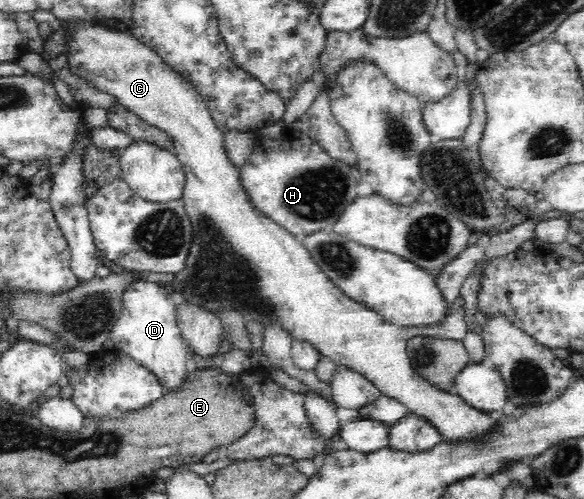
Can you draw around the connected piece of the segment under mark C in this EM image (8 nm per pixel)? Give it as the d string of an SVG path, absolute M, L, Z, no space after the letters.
M76 23L75 27L77 29L69 42L69 68L94 83L100 91L116 97L120 105L134 111L146 122L165 130L175 142L174 152L181 160L185 172L182 197L192 221L194 238L187 268L175 275L174 282L168 286L170 292L174 290L176 296L200 302L210 310L237 308L244 315L251 314L263 325L284 326L293 338L310 341L321 355L331 358L335 364L345 363L346 366L352 366L354 370L365 374L382 394L399 400L410 413L414 412L429 419L434 426L439 427L444 439L462 438L463 435L478 434L479 431L490 428L495 414L470 406L455 391L443 391L426 382L414 372L409 359L407 342L413 336L463 340L467 326L462 296L454 299L450 316L441 329L428 329L390 324L381 314L343 294L313 259L302 237L294 236L251 201L249 191L242 182L240 167L234 165L228 157L225 131L214 122L207 104L190 82L179 76L154 50L136 41L128 31L115 31L92 23Z

